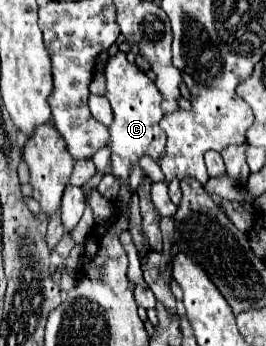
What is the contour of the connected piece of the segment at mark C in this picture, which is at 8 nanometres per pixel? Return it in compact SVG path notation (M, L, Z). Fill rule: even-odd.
M118 51L104 69L106 75L106 99L110 101L110 107L114 111L114 119L108 125L108 149L110 149L110 167L114 179L120 183L128 183L128 175L134 165L140 163L144 155L152 157L154 161L160 161L164 155L164 131L160 129L162 113L162 93L154 85L152 79L148 79L134 63L126 59L122 51Z

